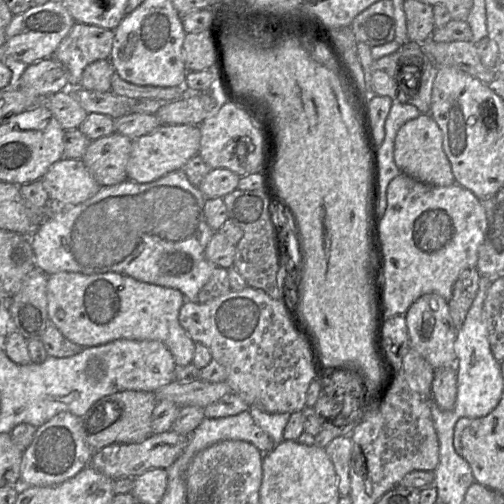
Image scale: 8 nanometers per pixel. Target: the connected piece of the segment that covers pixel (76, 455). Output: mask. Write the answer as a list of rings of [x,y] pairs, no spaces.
[[[62,411],[37,427],[29,446],[23,451],[20,485],[54,486],[77,474],[90,463],[94,451],[82,436],[80,417]]]

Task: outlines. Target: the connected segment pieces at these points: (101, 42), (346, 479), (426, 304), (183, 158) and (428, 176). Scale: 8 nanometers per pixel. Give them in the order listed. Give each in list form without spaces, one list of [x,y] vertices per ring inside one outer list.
[[[75,23],[63,38],[52,57],[60,61],[69,72],[69,88],[79,88],[82,72],[87,65],[97,60],[109,59],[112,51],[114,30],[99,26]]]
[[[350,435],[335,437],[324,449],[330,457],[337,477],[340,496],[350,495],[350,459],[353,441]]]
[[[435,293],[419,297],[405,313],[409,346],[419,353],[434,369],[453,366],[456,363],[454,342],[457,328],[449,313],[448,302]]]
[[[160,125],[152,132],[133,139],[126,166],[127,179],[137,183],[150,183],[166,174],[181,170],[195,155],[199,155],[201,131],[198,125]]]
[[[421,113],[401,126],[395,138],[394,160],[400,173],[419,182],[441,187],[455,183],[451,164],[443,150],[442,132],[430,113]]]

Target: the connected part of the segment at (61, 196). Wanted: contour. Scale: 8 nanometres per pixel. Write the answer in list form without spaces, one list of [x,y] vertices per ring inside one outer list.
[[[60,159],[40,178],[50,202],[77,205],[94,196],[100,185],[81,159]]]

